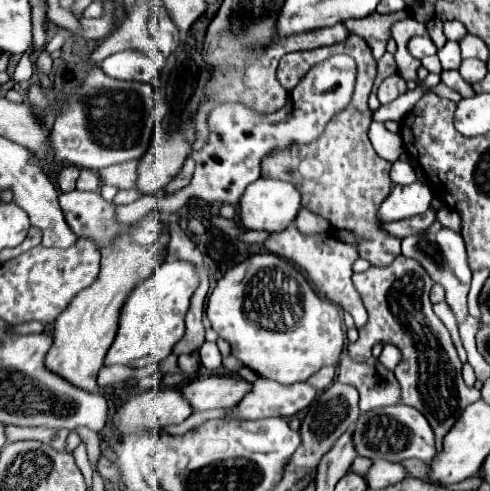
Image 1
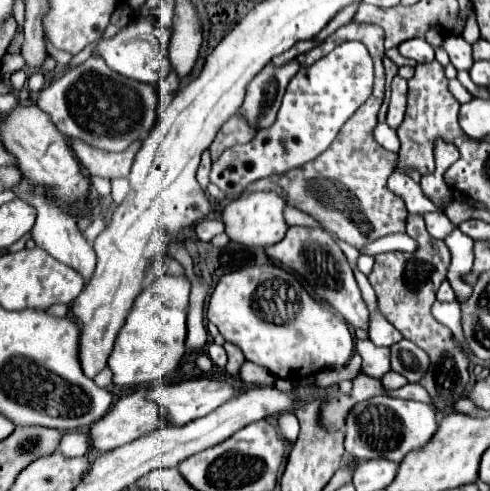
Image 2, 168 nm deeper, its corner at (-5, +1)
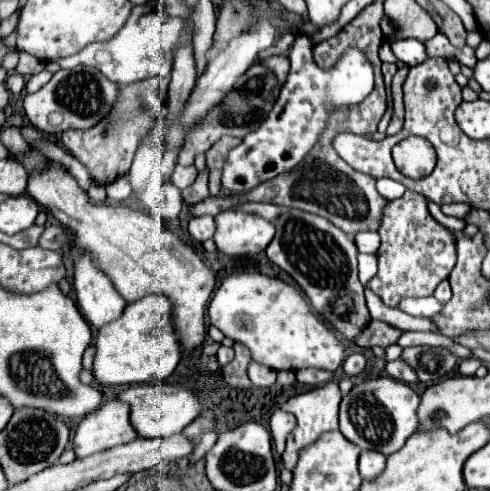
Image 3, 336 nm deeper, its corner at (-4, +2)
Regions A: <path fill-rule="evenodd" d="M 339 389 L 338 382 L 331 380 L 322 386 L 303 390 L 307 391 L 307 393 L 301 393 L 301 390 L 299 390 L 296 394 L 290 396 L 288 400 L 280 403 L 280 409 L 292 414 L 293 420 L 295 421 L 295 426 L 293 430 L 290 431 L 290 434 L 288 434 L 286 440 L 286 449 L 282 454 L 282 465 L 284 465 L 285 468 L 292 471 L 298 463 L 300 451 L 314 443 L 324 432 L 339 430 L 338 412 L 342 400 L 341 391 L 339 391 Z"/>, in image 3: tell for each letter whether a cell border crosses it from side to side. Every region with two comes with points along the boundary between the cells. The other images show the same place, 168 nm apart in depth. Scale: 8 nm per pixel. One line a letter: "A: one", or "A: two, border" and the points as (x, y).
A: one

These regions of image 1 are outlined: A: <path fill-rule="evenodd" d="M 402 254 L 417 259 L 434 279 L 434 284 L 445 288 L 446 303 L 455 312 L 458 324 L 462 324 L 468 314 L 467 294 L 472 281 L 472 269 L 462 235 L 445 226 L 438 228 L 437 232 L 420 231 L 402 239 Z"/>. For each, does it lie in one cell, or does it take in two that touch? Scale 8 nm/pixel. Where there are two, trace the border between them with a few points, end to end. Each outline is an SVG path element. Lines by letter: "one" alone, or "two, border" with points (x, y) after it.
A: one

